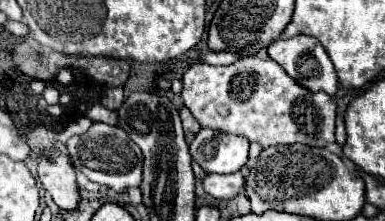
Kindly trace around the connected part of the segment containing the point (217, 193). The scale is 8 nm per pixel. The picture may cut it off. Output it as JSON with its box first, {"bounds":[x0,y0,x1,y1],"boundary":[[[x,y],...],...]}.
{"bounds":[203,171,245,199],"boundary":[[[239,171],[231,175],[207,175],[203,179],[205,191],[215,199],[233,199],[245,185],[245,179]]]}

